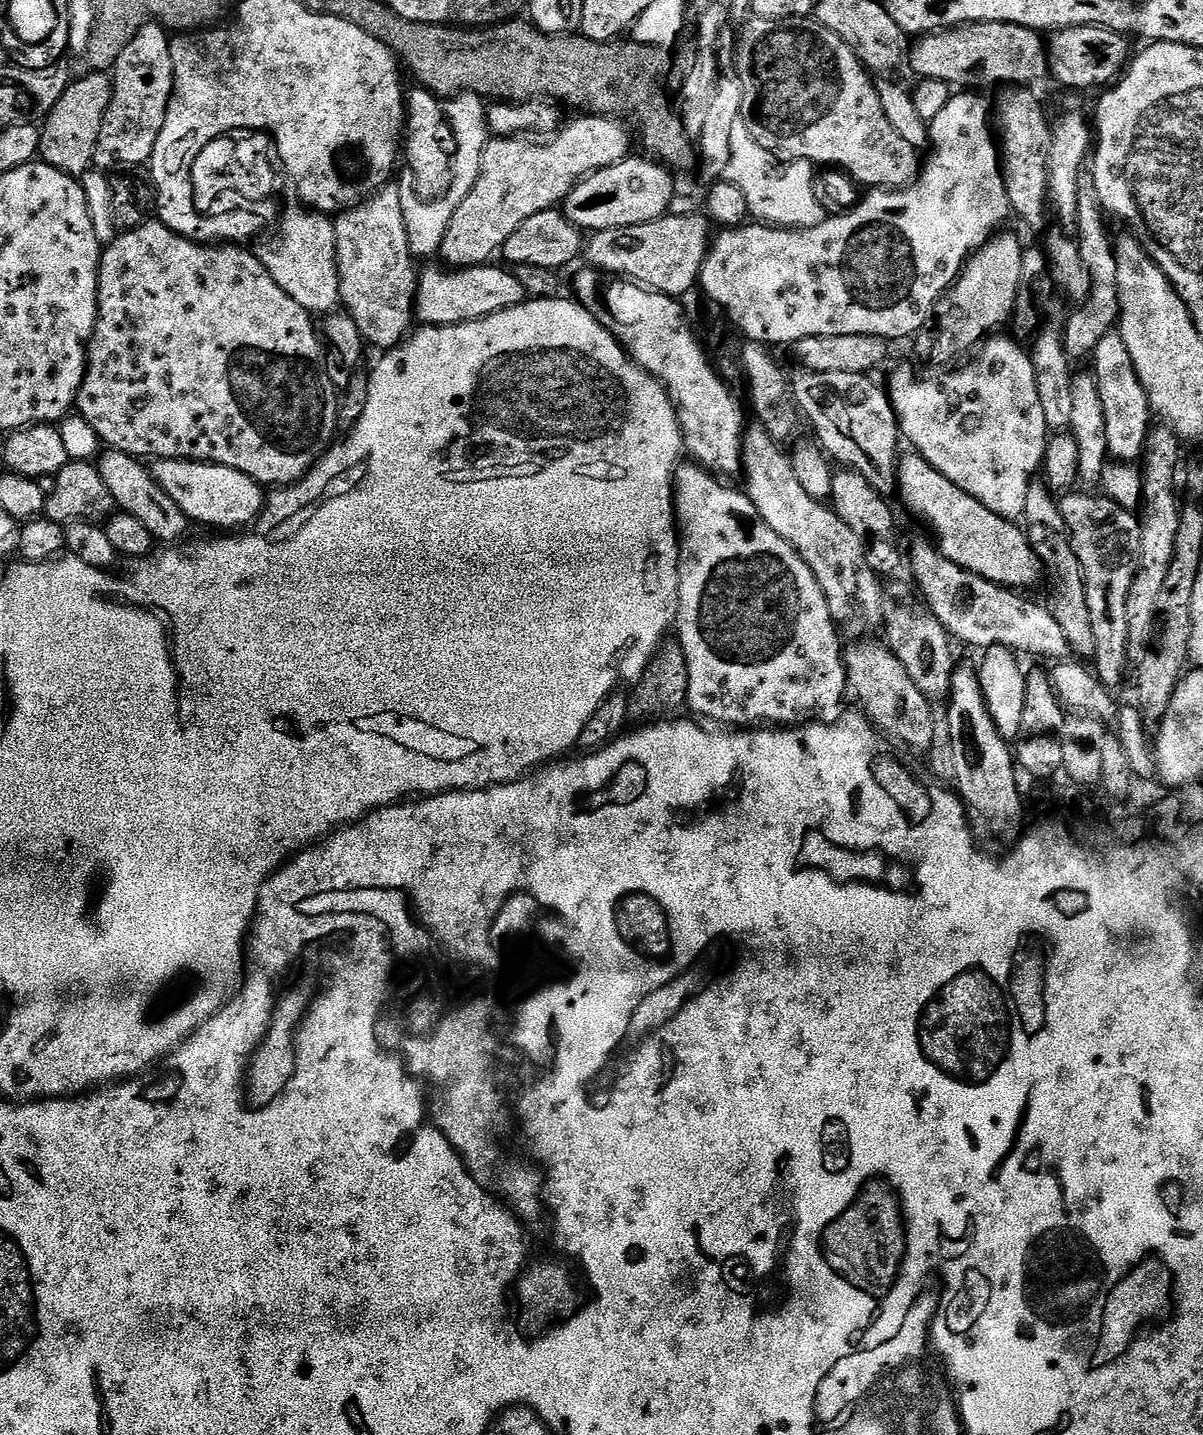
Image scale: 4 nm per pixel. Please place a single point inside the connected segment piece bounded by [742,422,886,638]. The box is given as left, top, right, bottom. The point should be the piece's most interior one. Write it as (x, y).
(836, 556)

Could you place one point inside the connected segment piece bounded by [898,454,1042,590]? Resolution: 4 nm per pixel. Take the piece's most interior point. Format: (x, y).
(971, 535)

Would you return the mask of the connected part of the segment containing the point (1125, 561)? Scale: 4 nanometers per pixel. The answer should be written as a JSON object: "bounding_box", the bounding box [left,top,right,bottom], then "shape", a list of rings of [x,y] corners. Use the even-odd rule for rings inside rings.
{"bounding_box":[1058,490,1142,692],"shape":[[[1072,490],[1067,494],[1061,495],[1058,503],[1062,518],[1068,527],[1068,536],[1072,540],[1073,552],[1077,555],[1084,574],[1086,606],[1089,607],[1090,621],[1093,623],[1092,631],[1094,632],[1095,645],[1097,647],[1094,659],[1094,665],[1096,665],[1094,672],[1101,687],[1108,691],[1116,692],[1122,684],[1124,671],[1130,667],[1128,659],[1127,602],[1129,601],[1131,586],[1134,584],[1136,571],[1140,564],[1142,530],[1135,511],[1124,508],[1105,494],[1091,496],[1088,493],[1091,491],[1076,491]]]}

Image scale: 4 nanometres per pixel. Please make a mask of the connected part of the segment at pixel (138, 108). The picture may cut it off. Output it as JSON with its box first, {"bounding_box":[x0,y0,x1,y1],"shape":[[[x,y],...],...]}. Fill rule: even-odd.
{"bounding_box":[95,22,174,170],"shape":[[[159,22],[142,26],[138,34],[118,54],[115,68],[111,69],[112,97],[110,106],[106,110],[106,118],[102,122],[102,134],[98,134],[95,163],[101,169],[109,170],[115,164],[132,164],[144,166],[152,159],[152,151],[158,142],[158,134],[162,134],[162,126],[166,122],[166,110],[172,97],[172,83],[174,82],[174,62],[170,58],[169,29]]]}

